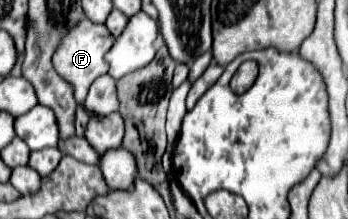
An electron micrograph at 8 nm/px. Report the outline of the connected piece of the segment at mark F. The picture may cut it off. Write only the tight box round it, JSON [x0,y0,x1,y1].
[53,18,115,104]

